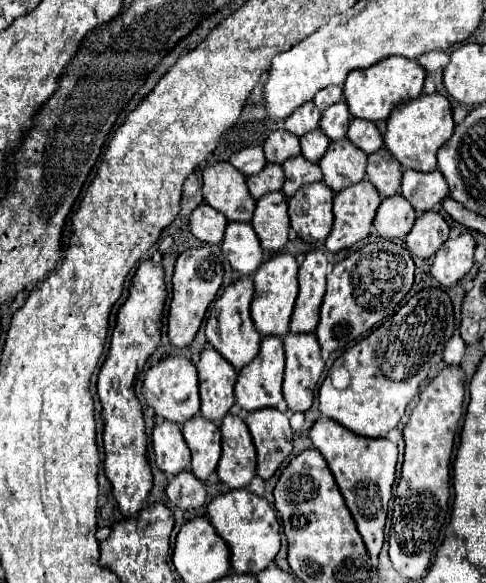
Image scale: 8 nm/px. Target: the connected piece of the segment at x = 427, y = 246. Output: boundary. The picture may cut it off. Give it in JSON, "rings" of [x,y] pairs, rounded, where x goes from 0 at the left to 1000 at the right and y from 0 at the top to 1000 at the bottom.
{"rings":[[[870,364],[846,391],[833,419],[837,429],[862,443],[887,443],[924,408],[924,384],[899,364]]]}

